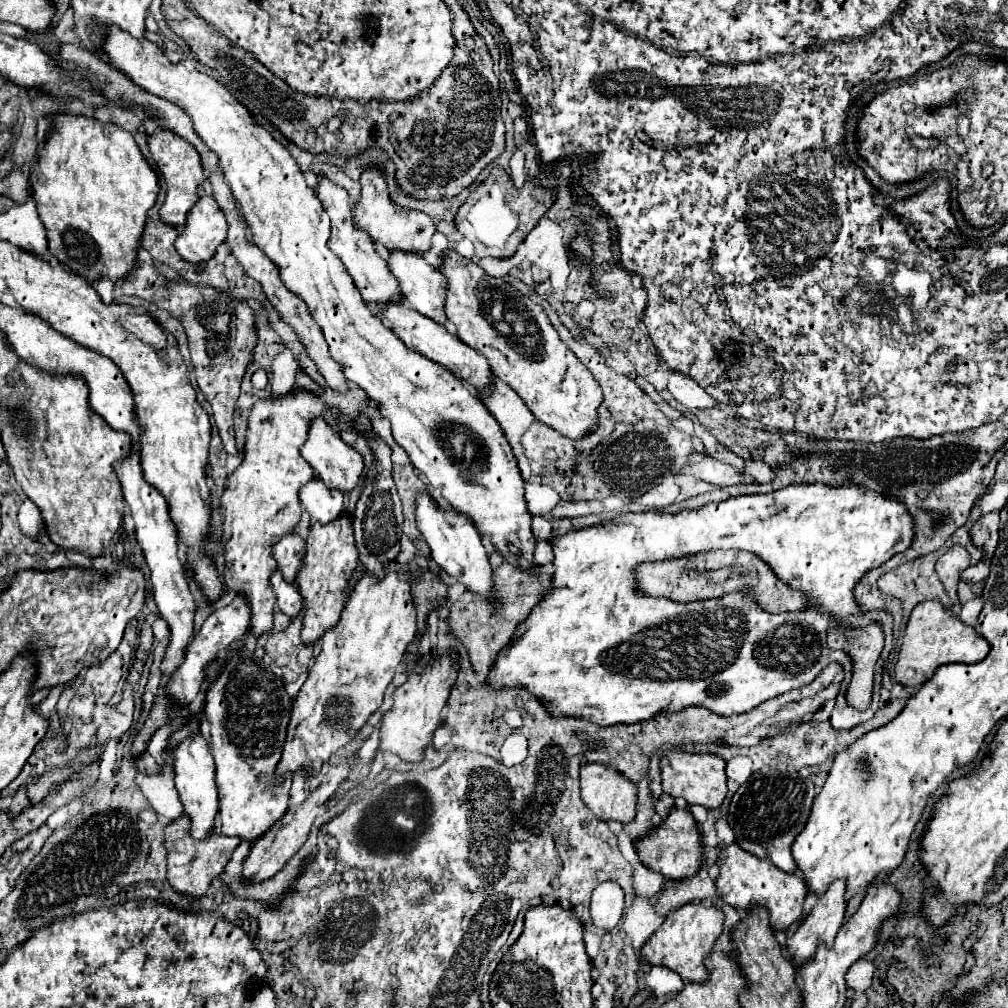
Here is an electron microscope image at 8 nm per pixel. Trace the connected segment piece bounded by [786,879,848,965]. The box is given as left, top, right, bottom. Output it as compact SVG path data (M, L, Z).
M844 879L830 883L830 887L818 897L818 903L810 915L802 921L796 933L788 937L786 947L796 965L802 965L806 959L810 959L816 953L818 943L824 941L832 945L832 939L836 937L846 915L846 891L848 887Z

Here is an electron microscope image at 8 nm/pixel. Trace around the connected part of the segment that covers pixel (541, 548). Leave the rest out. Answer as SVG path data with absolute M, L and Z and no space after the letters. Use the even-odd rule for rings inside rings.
M538 543L536 551L534 551L534 561L538 565L548 565L554 561L554 551L550 547L550 543Z

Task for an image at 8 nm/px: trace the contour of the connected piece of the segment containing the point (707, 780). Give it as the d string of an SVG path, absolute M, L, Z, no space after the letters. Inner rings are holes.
M666 751L660 761L662 767L662 787L664 793L672 797L684 797L690 805L702 805L706 809L718 809L726 795L726 761L718 755L692 755L692 753L678 753Z

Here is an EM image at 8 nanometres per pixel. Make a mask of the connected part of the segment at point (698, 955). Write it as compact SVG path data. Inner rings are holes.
M686 903L676 911L672 911L662 923L662 927L646 941L646 945L642 947L642 957L650 965L664 965L676 971L684 981L706 983L710 973L704 961L712 953L714 943L722 933L722 925L724 913L718 907L704 907L702 903Z

